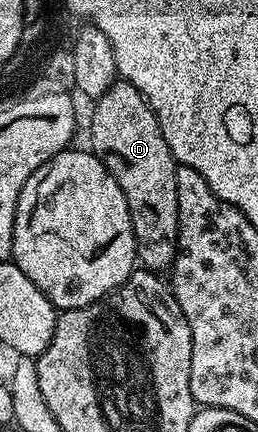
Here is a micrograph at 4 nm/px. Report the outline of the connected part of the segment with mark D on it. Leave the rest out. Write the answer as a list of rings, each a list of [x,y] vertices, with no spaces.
[[[116,80],[113,86],[102,97],[96,98],[93,109],[93,122],[89,125],[89,141],[91,151],[107,167],[107,171],[119,183],[123,195],[127,199],[127,207],[131,215],[131,227],[135,235],[138,262],[146,269],[154,271],[168,270],[177,258],[177,224],[179,223],[179,199],[175,187],[175,175],[178,163],[173,158],[171,147],[167,147],[167,139],[163,139],[163,131],[145,102],[145,96],[129,81]]]

